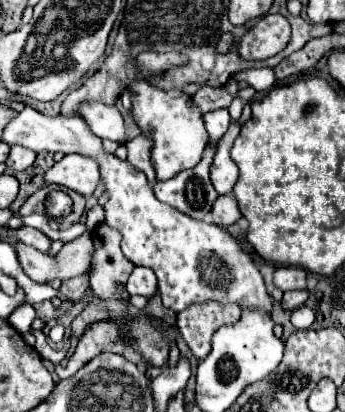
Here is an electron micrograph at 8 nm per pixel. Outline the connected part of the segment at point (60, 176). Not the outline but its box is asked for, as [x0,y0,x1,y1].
[44,154,98,196]

